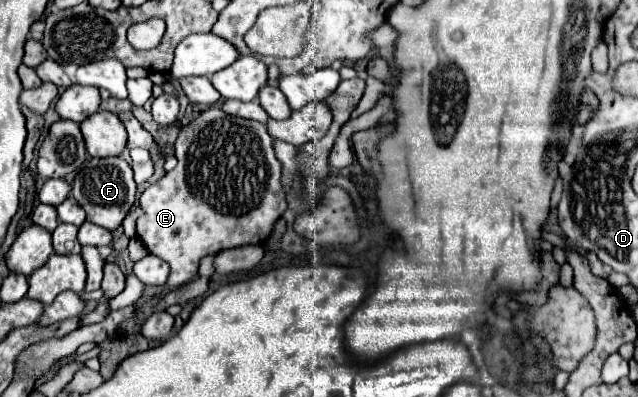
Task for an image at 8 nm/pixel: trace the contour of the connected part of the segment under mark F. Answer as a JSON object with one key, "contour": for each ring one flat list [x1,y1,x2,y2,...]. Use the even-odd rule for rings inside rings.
{"contour":[[93,157,77,173,71,195,85,209,87,221,101,225,109,231,115,231,127,217,129,209,133,207,135,191,137,191,137,185,133,181,133,171,127,165,127,161,123,161,121,157,103,157,103,159]]}

